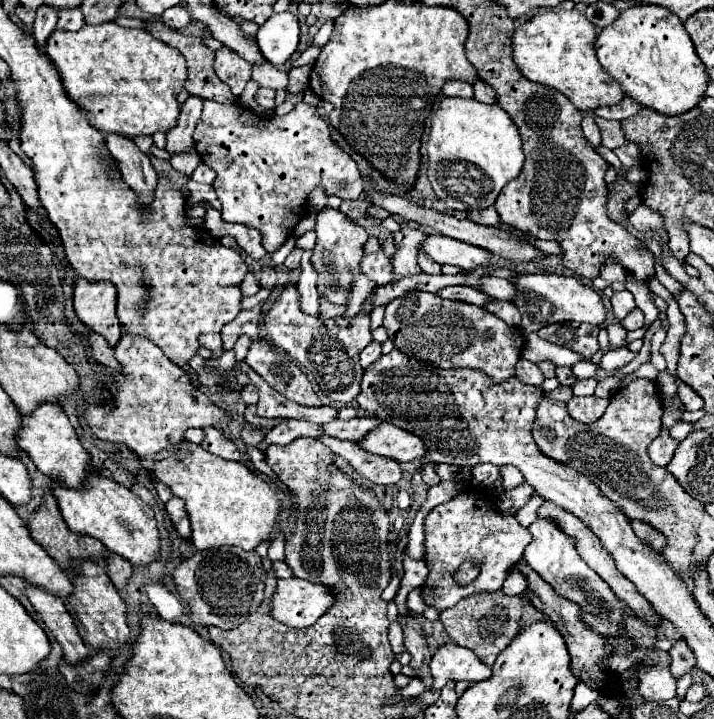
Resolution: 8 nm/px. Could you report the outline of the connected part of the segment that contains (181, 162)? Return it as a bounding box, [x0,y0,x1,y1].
[170,149,200,175]

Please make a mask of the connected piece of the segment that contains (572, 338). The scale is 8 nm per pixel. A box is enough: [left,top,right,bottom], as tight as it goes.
[538,323,598,359]

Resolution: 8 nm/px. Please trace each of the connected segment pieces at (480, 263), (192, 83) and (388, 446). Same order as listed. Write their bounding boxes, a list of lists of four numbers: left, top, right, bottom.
[[420,235,494,271],[148,23,236,103],[360,423,426,463]]

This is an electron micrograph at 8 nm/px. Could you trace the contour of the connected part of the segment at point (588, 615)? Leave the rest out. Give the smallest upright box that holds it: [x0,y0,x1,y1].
[524,517,628,637]

